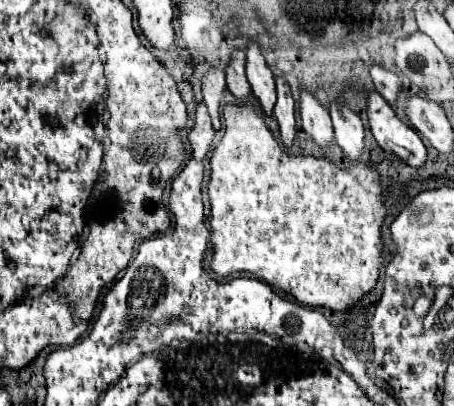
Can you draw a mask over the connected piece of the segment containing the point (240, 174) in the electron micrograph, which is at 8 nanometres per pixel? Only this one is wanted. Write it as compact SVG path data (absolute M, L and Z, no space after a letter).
M225 105L223 117L227 121L225 135L219 141L219 145L213 149L213 155L209 159L211 181L207 187L207 195L211 201L211 221L209 221L211 223L211 243L213 243L211 269L221 277L227 277L231 273L251 273L253 277L293 295L297 303L309 305L309 307L325 307L331 311L347 311L353 305L357 305L377 285L379 269L385 261L385 245L383 245L383 235L381 235L381 223L387 215L387 209L383 203L381 177L375 171L375 167L365 165L365 163L357 163L357 165L349 165L349 167L341 169L339 165L335 165L331 155L317 155L315 157L315 155L301 155L301 153L287 151L281 143L277 143L277 139L273 137L273 133L265 125L263 113L257 113L253 105Z

